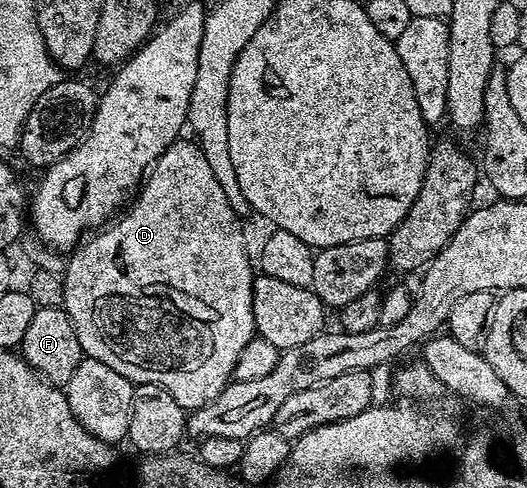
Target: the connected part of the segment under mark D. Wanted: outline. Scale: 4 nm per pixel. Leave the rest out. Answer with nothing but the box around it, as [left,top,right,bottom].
[62,139,257,411]

